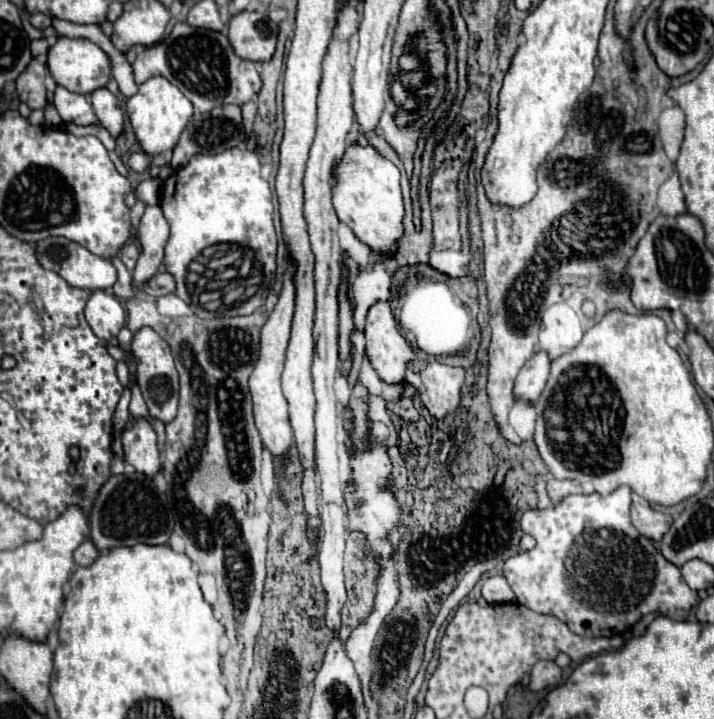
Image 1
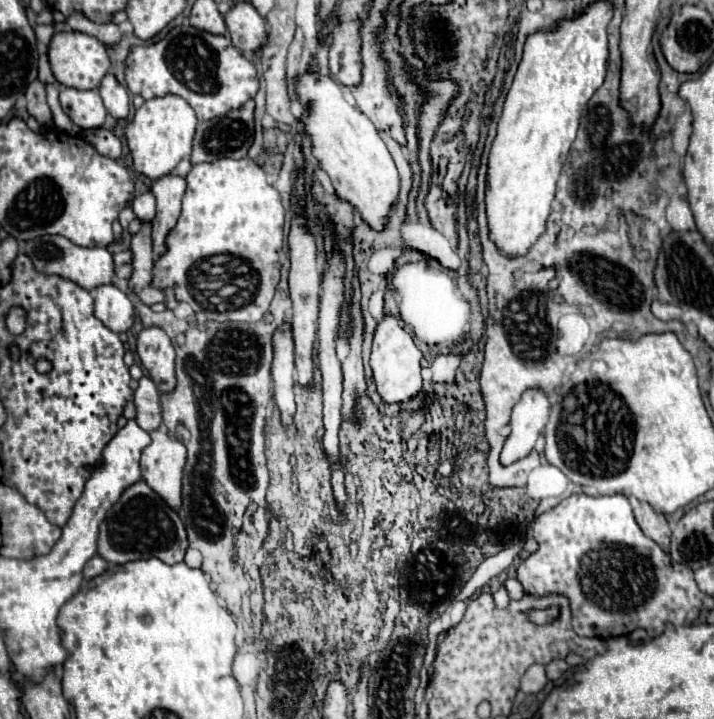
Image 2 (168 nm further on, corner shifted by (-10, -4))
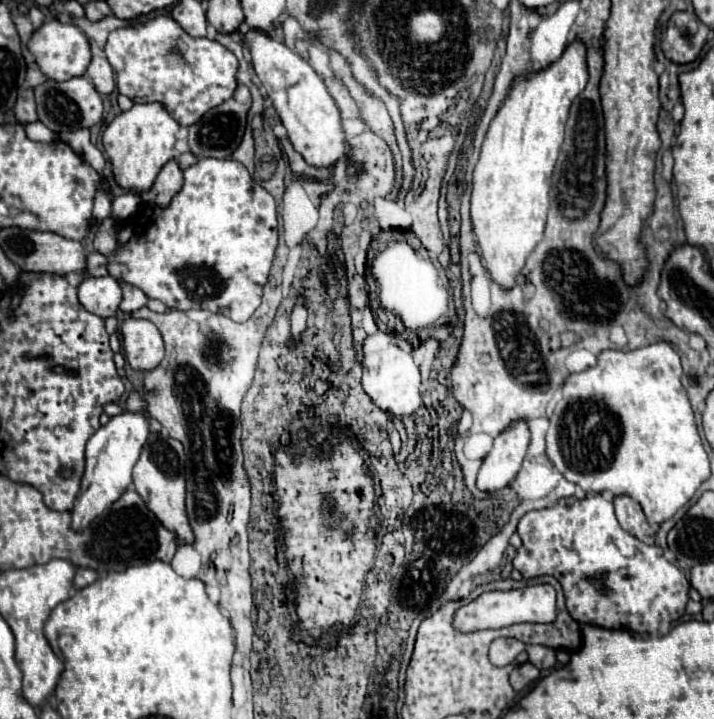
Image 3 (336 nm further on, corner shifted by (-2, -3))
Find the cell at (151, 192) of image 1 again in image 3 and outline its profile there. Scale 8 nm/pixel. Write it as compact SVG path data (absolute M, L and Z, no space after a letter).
M126 192L126 194L118 196L114 200L114 204L112 204L112 218L118 220L118 222L130 218L138 210L140 202L142 202L142 198L138 194L134 194L134 192Z

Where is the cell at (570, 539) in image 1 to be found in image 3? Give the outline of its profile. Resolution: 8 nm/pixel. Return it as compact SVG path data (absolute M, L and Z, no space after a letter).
M590 494L582 500L568 498L556 502L554 506L532 510L522 516L518 524L518 534L522 538L522 546L512 560L514 568L520 570L524 578L534 578L542 574L558 578L564 588L566 606L572 618L582 624L594 624L614 630L632 630L650 636L658 636L660 624L660 636L664 636L668 634L670 624L684 614L690 590L690 582L686 580L686 576L662 556L660 546L648 546L636 536L622 530L614 516L612 500L606 500L602 494Z

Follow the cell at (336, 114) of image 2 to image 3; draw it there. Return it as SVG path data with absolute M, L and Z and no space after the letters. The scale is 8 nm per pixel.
M248 30L240 36L242 42L250 48L252 66L260 78L264 94L270 98L274 110L278 112L294 150L300 152L312 166L334 166L342 156L346 156L348 144L340 124L340 110L334 98L328 94L322 78L302 56L298 56L286 44L274 40L266 32Z

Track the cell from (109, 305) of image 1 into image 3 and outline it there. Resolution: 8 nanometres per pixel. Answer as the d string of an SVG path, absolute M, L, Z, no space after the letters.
M114 276L86 278L78 286L78 298L86 310L98 314L100 318L116 316L118 306L122 302L122 288Z

